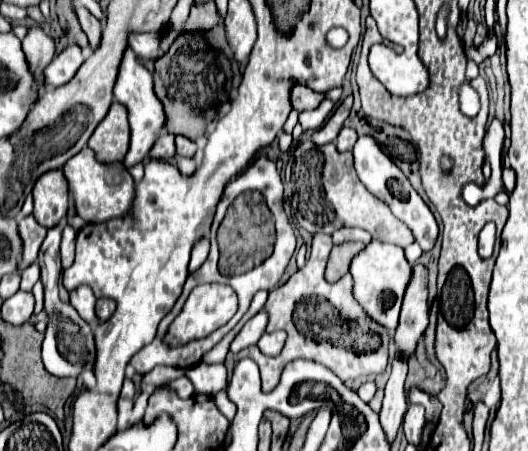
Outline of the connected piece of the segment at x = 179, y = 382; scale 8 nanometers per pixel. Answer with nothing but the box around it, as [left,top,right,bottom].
[161,377,193,399]

